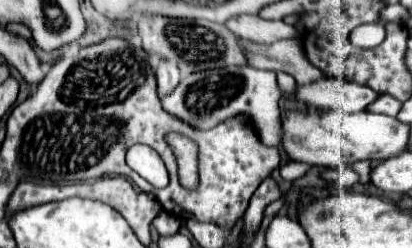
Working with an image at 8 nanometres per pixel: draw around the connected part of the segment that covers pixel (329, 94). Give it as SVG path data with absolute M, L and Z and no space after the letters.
M326 77L316 83L298 87L296 97L304 105L314 105L320 109L336 109L346 113L366 111L370 103L374 103L380 95L374 89L364 85L356 85L346 79Z

